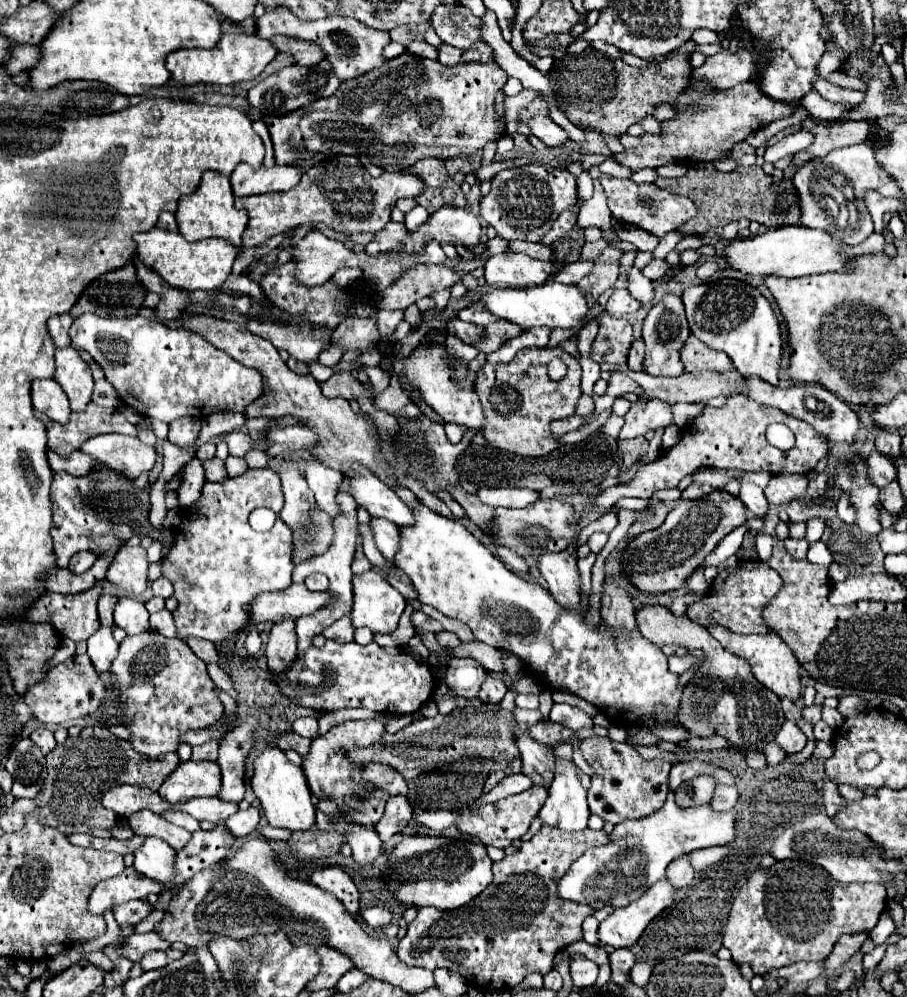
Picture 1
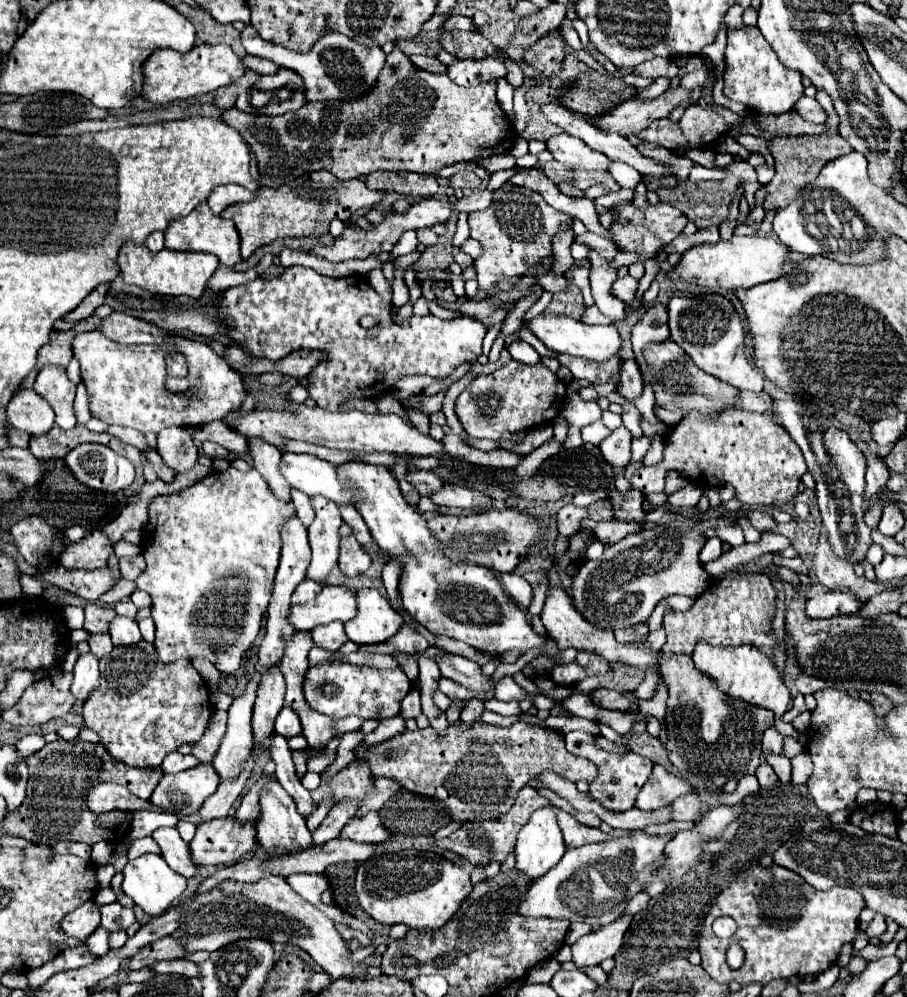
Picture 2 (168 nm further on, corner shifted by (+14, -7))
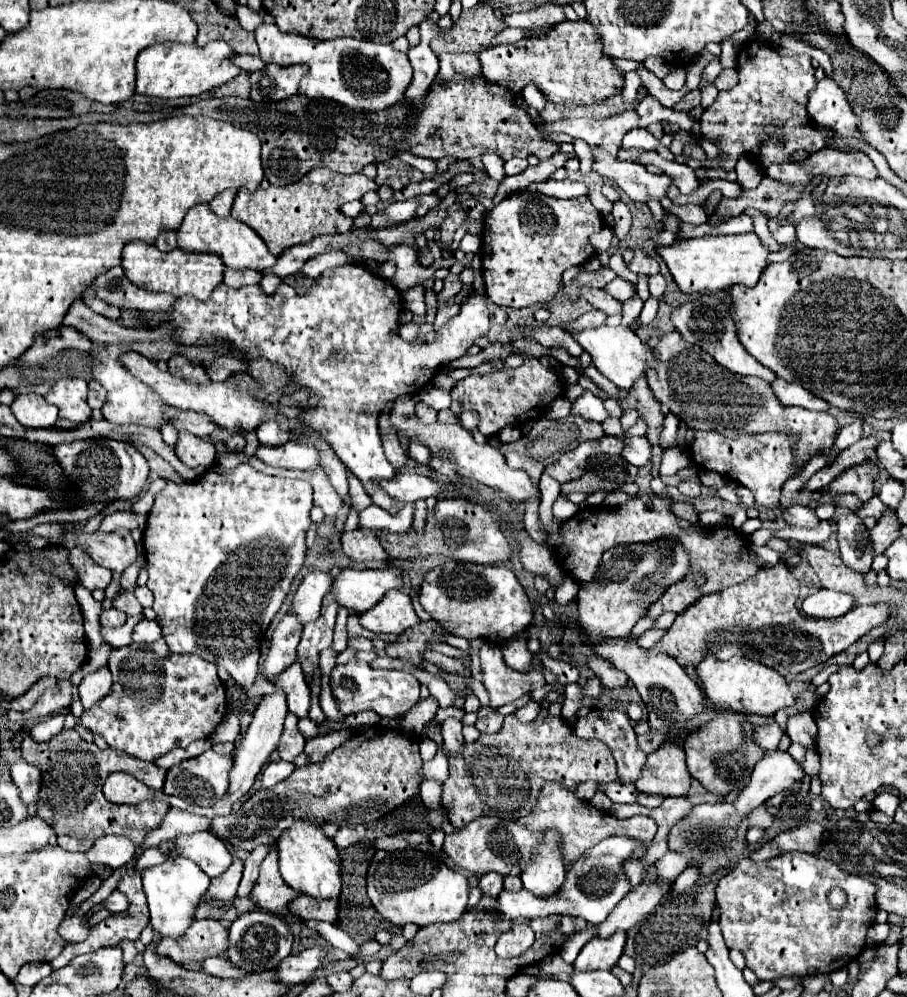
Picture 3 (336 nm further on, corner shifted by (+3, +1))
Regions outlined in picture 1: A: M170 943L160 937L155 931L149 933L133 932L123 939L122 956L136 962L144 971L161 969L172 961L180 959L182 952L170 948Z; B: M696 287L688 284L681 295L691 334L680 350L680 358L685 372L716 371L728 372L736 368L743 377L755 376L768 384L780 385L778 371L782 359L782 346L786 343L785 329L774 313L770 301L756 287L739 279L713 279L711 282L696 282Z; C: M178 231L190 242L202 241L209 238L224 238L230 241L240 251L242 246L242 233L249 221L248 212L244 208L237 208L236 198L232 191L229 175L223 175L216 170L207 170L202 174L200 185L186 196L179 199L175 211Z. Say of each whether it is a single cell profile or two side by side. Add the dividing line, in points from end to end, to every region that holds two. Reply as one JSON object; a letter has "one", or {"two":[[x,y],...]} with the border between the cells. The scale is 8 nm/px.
{"A":{"two":[[169,948],[146,952],[136,961]]},"B":{"two":[[691,334],[709,347],[722,351],[731,361],[733,367]]},"C":"one"}

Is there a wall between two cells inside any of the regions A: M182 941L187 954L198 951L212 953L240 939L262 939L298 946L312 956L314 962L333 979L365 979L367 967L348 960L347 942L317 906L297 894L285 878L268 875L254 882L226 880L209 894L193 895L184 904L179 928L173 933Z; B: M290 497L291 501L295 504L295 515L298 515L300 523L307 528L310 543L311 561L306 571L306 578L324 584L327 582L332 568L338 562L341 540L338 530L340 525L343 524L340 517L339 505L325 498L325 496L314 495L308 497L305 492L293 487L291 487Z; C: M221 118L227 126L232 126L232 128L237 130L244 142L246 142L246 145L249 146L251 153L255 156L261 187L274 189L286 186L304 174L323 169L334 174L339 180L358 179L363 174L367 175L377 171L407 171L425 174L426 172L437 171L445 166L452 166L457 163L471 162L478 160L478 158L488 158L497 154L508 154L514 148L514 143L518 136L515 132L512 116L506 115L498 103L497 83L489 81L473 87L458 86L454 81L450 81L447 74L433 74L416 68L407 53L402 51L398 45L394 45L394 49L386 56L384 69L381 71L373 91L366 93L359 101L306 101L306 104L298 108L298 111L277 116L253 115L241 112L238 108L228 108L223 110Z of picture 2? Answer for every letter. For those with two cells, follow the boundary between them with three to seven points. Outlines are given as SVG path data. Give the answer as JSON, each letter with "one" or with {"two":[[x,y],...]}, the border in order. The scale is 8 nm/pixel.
{"A":"one","B":{"two":[[310,497],[310,505],[314,517],[308,524],[307,529]]},"C":"one"}

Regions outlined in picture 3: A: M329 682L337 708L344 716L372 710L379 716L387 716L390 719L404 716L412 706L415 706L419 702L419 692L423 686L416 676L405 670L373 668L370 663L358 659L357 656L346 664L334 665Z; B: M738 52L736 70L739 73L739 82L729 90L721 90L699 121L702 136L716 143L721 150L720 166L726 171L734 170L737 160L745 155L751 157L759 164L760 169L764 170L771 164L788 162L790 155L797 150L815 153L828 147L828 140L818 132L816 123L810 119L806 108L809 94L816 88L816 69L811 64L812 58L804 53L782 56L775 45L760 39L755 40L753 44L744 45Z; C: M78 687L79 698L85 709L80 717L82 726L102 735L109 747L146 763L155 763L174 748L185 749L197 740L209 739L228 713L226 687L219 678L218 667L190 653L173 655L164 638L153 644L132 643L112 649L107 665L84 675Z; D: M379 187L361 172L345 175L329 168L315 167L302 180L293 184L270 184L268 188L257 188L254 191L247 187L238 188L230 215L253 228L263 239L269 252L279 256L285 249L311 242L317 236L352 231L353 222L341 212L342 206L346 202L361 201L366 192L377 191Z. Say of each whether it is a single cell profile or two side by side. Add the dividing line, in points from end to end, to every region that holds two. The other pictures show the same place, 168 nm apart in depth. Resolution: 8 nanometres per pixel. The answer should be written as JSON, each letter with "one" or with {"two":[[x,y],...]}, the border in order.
{"A":"one","B":"one","C":{"two":[[105,665],[111,674],[110,690],[98,702],[85,710]]},"D":"one"}

